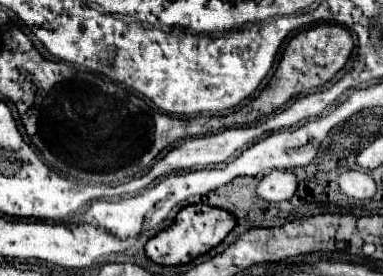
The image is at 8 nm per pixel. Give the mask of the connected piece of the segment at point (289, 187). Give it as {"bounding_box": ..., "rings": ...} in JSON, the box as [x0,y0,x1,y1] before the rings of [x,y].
{"bounding_box":[258,170,298,202],"rings":[[[274,170],[266,174],[258,184],[258,196],[268,202],[284,202],[294,196],[298,178],[290,170]]]}

